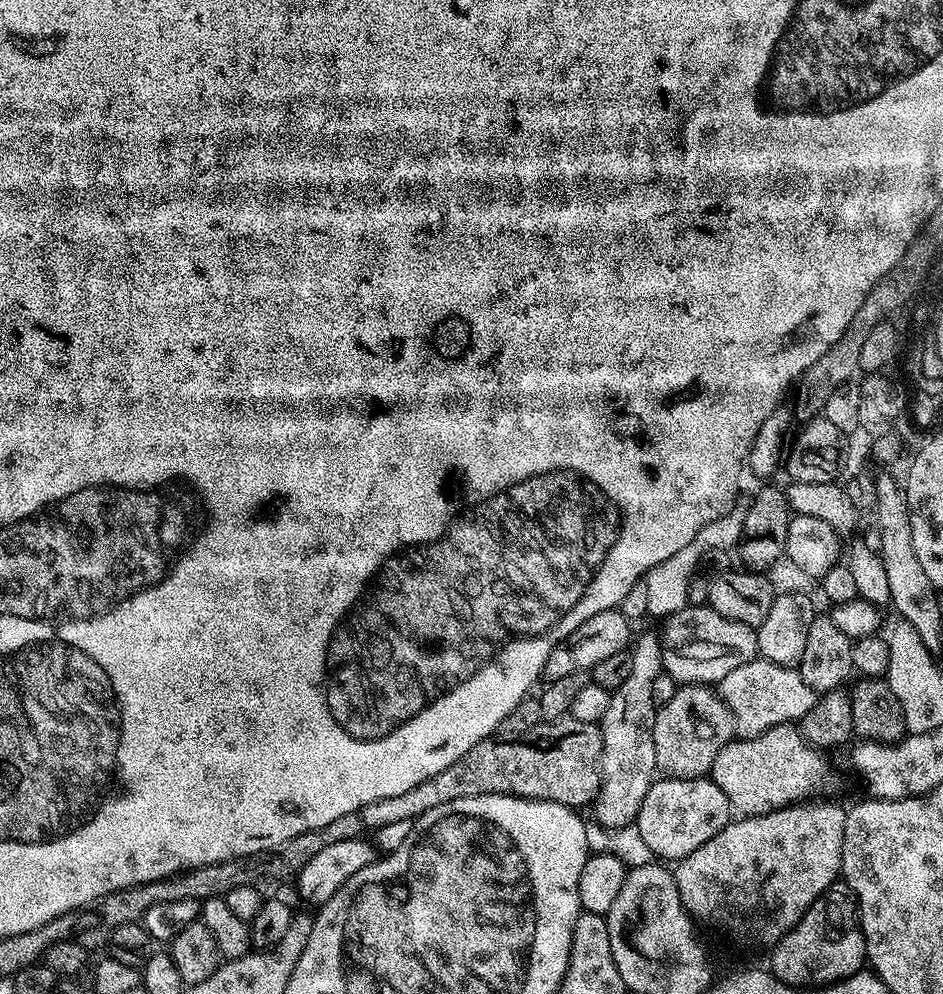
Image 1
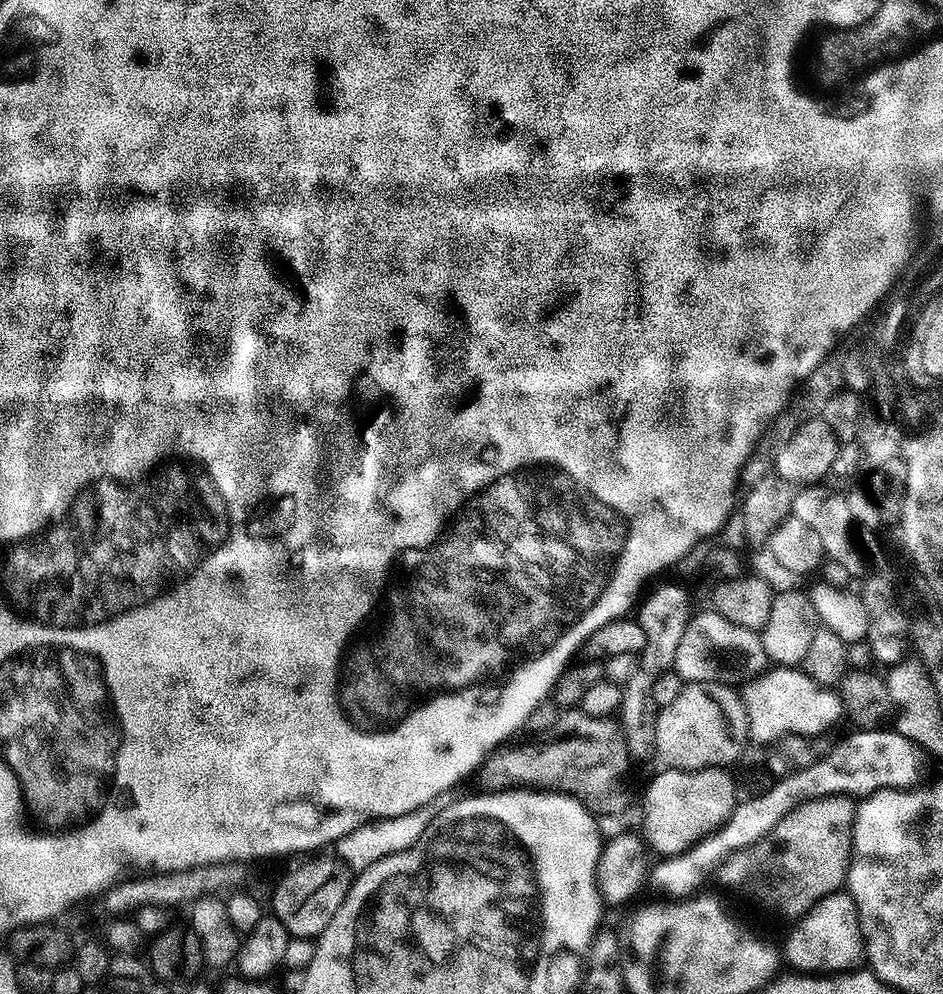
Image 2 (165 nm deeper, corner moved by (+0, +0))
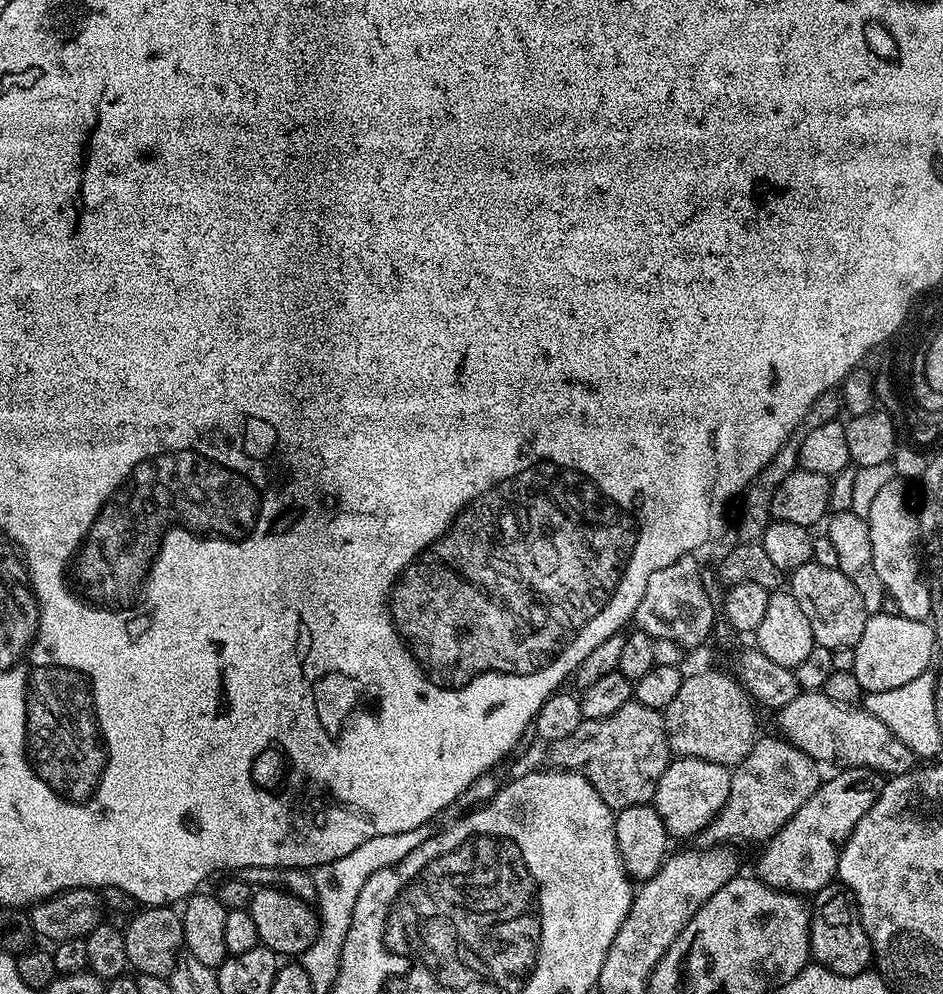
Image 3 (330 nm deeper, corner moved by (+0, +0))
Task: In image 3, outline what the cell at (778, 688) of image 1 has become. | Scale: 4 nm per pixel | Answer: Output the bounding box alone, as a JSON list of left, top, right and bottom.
[775,691,918,777]

